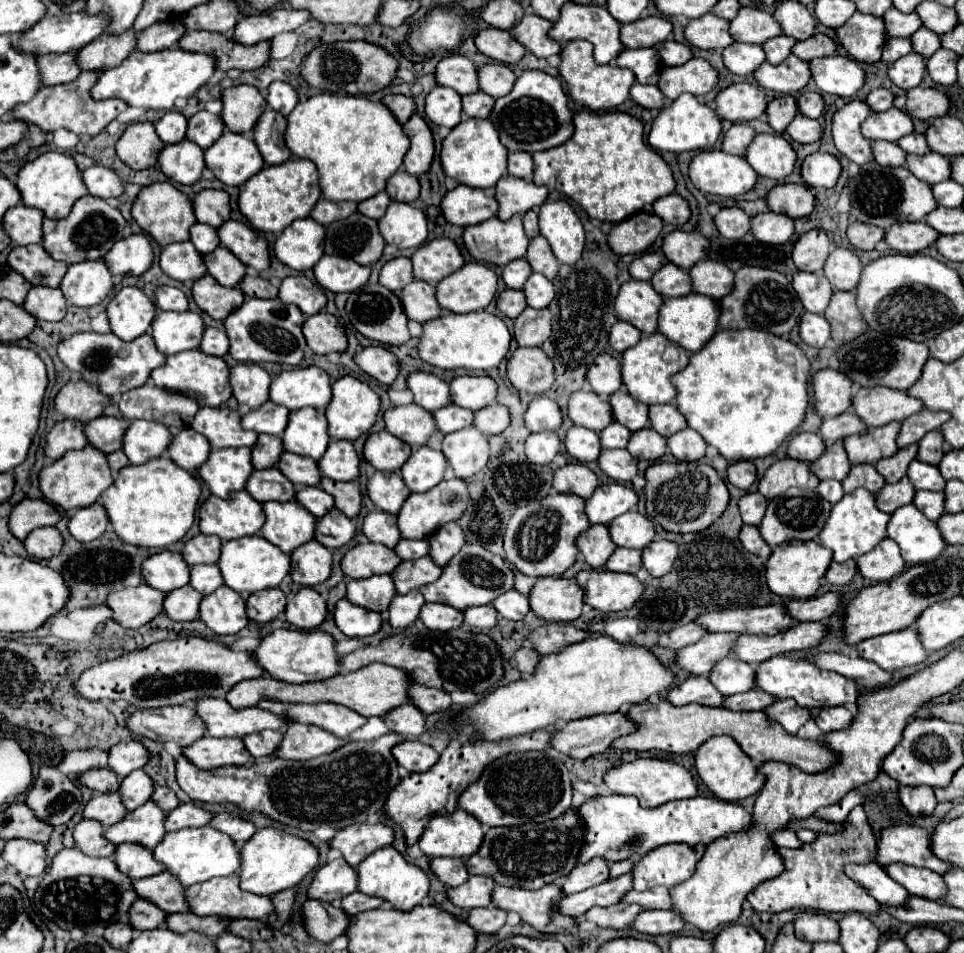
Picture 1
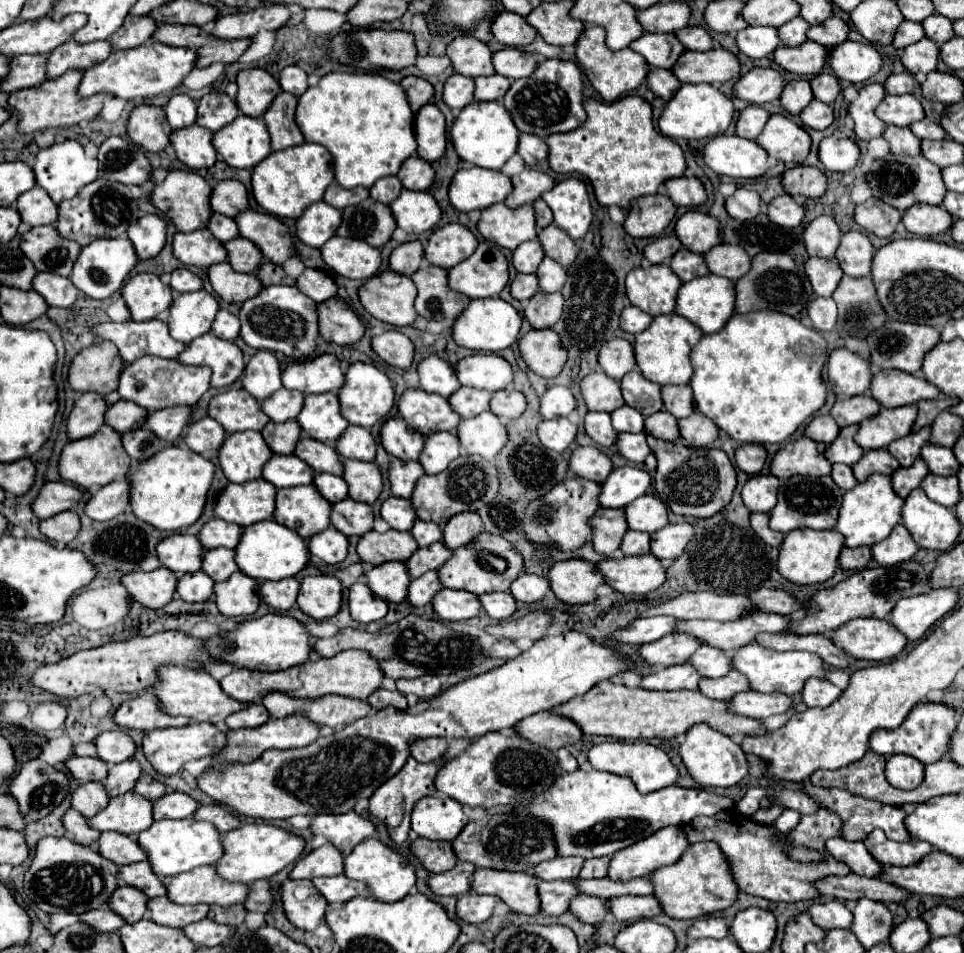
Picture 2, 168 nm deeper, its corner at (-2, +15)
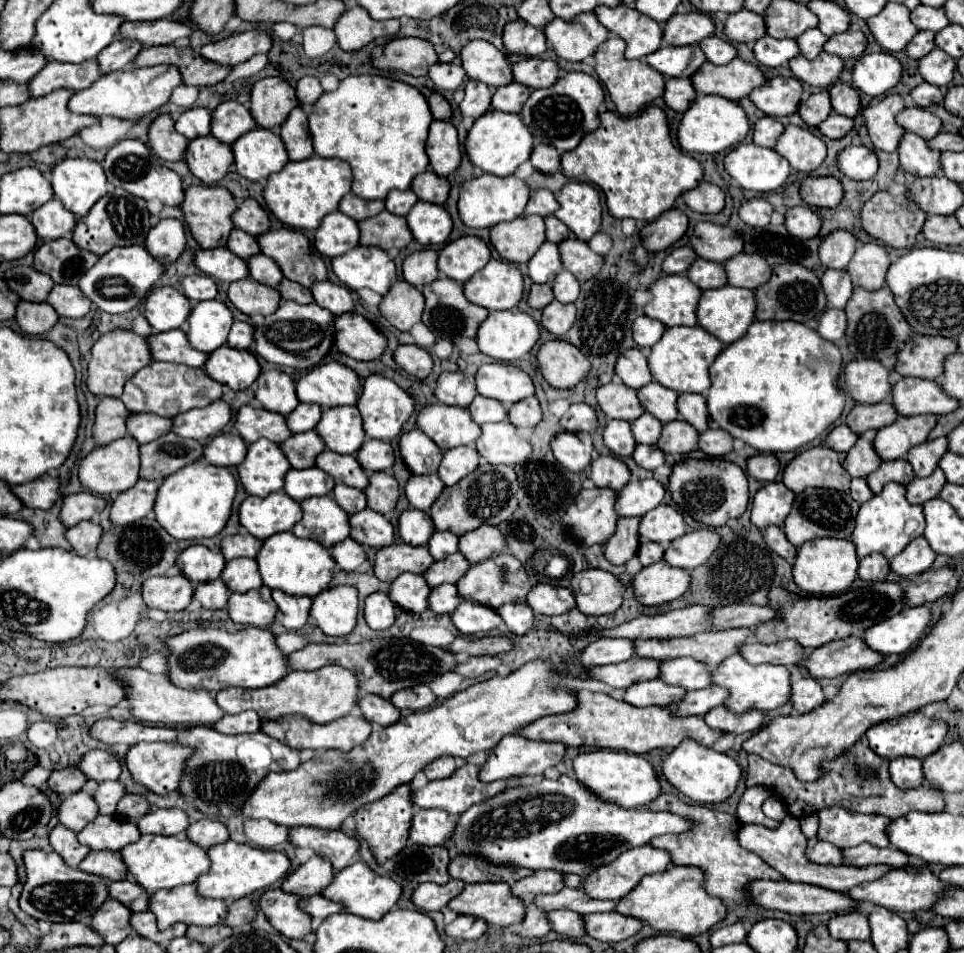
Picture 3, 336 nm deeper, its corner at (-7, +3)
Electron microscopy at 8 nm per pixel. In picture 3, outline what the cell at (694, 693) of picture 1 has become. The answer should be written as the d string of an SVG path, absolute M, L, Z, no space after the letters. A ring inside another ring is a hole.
M659 679L653 681L643 681L643 683L633 683L631 687L625 689L623 701L635 707L671 707L675 705L681 697L685 695L685 689L665 685Z

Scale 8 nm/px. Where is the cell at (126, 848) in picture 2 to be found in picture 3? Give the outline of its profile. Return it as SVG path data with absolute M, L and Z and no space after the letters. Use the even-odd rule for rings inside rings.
M91 851L79 865L81 871L85 873L93 873L93 875L99 875L99 877L105 877L105 879L111 879L111 881L117 881L117 879L127 879L127 867L125 863L121 861L119 853L113 853L113 851Z

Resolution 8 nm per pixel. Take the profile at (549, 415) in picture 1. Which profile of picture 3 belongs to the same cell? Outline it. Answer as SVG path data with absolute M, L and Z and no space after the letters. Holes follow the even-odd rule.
M575 403L569 407L569 411L561 417L561 427L571 433L593 433L599 423L597 423L597 413L593 407L587 403Z

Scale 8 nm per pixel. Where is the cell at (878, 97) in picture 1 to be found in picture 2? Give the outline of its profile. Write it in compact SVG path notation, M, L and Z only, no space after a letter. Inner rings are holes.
M900 73L900 75L890 75L884 83L884 89L888 95L904 95L904 93L912 93L912 89L918 85L918 81L914 79L912 73Z

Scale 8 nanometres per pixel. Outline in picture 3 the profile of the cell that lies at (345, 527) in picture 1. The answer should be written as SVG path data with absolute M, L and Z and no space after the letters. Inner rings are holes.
M363 509L351 515L351 537L369 547L387 547L395 541L395 527L381 513Z

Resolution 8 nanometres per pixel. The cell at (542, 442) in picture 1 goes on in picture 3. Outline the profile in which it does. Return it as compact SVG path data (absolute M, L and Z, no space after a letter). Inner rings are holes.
M559 433L551 441L553 455L565 469L581 473L585 471L593 461L593 441L589 433Z

